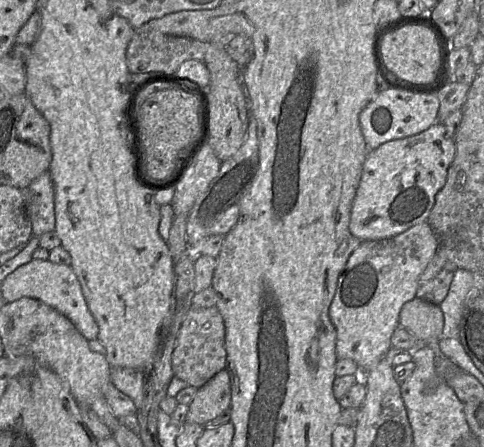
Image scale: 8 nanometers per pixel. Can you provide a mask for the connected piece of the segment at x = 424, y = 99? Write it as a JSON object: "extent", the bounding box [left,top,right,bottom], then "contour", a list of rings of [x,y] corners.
{"extent":[359,86,440,150],"contour":[[[394,86],[377,93],[360,113],[359,121],[369,150],[395,139],[416,135],[438,121],[440,101],[437,90],[407,90]]]}

